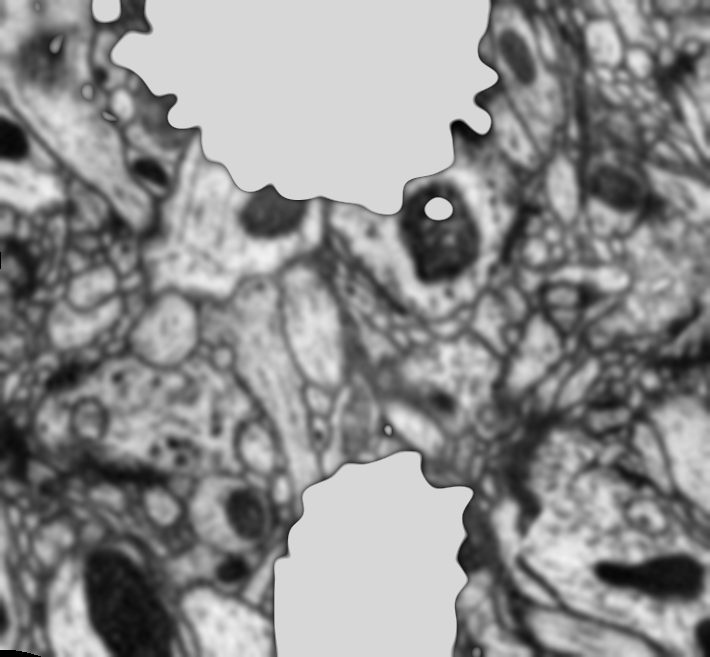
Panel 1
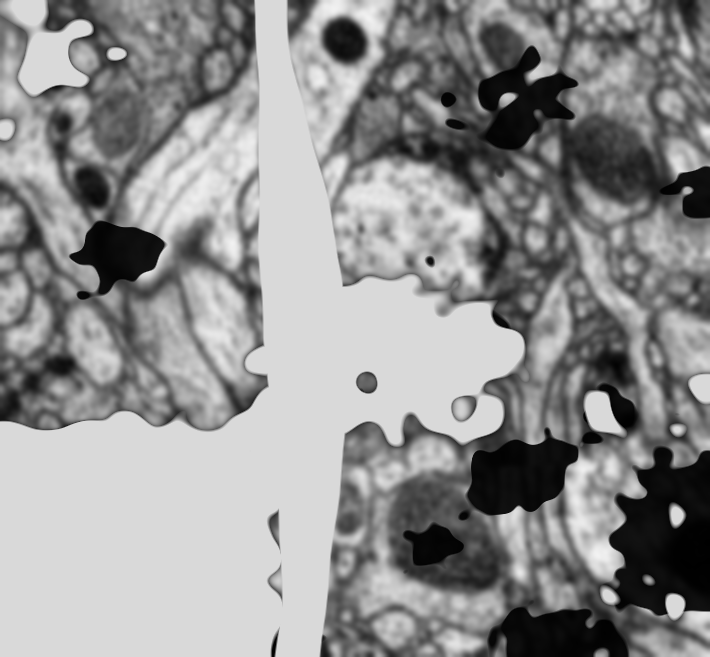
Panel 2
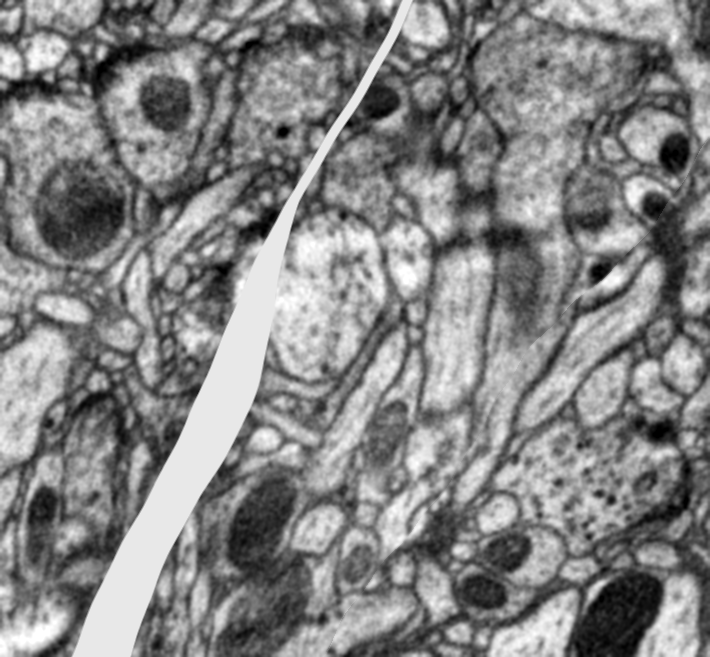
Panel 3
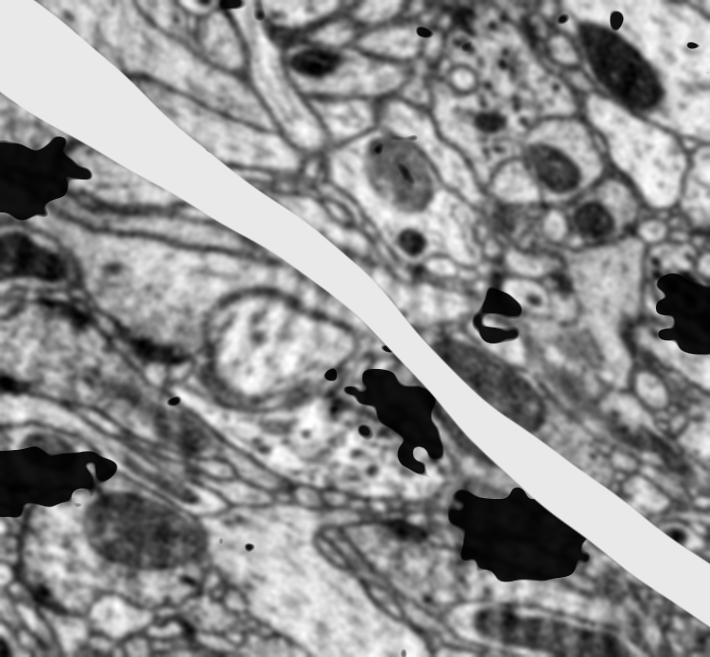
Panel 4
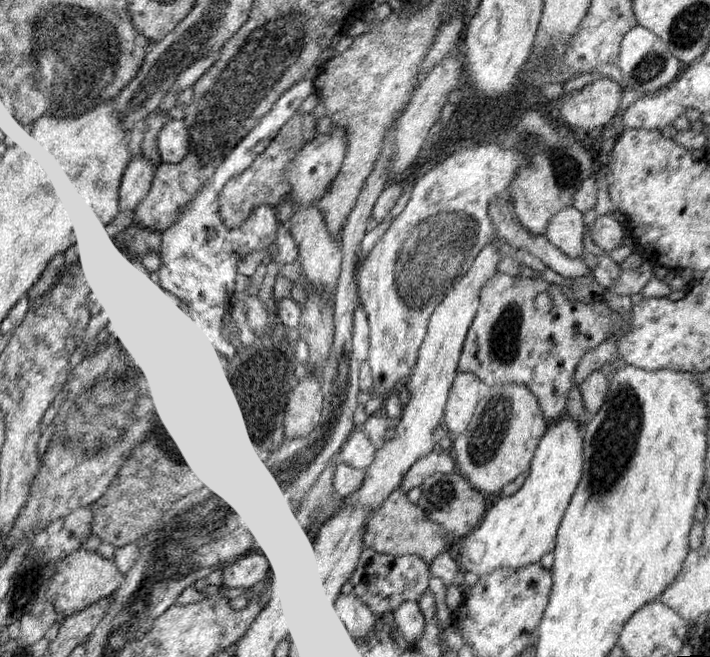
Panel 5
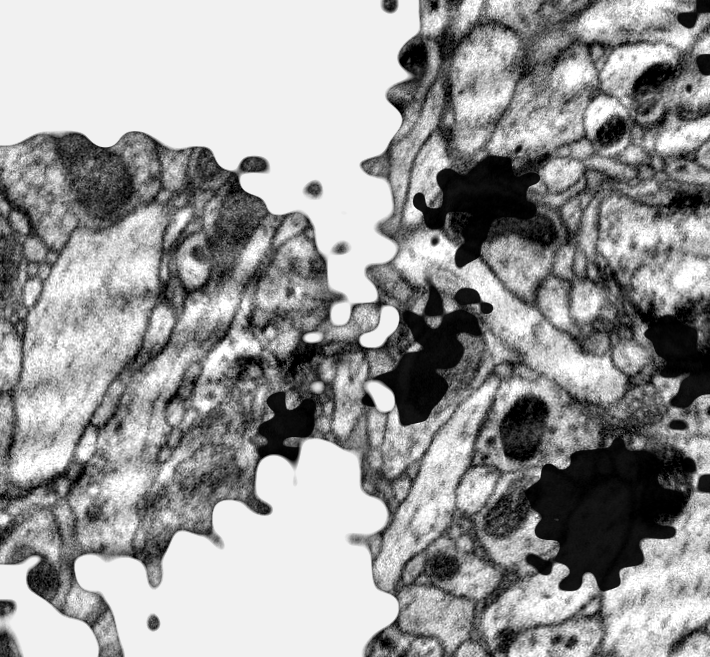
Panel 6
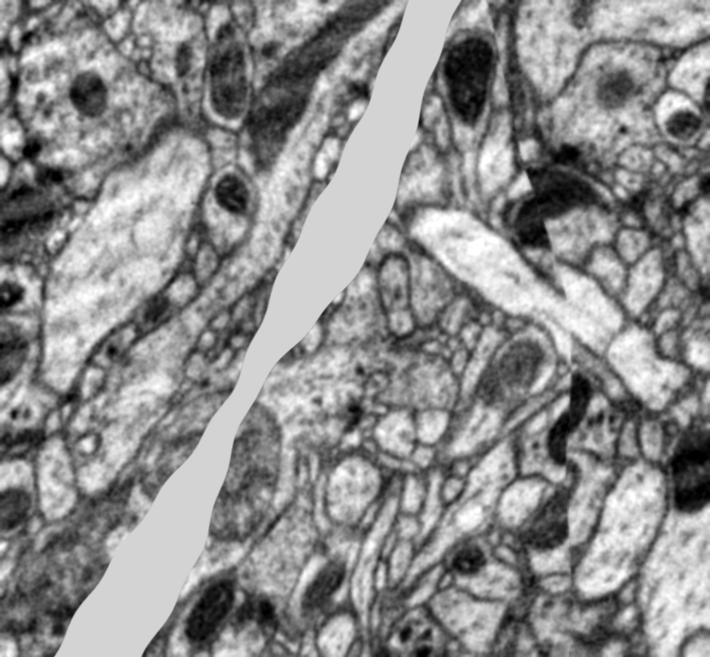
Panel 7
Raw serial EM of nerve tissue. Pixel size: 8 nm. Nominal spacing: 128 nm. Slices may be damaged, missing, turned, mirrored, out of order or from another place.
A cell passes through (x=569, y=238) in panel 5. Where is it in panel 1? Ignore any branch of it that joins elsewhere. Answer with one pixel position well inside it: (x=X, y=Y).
(x=73, y=331)

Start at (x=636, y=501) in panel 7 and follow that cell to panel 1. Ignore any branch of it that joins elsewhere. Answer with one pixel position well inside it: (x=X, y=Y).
(x=238, y=646)

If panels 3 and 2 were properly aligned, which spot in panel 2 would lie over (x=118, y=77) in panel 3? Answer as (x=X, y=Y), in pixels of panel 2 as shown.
(x=543, y=21)

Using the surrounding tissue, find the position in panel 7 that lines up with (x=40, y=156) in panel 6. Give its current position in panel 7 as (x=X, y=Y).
(x=66, y=115)

